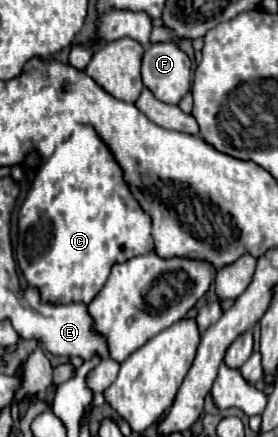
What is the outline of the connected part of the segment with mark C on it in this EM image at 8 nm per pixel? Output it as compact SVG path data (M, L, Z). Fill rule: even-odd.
M78 126L68 140L56 146L48 162L38 168L32 188L18 212L20 240L16 260L30 286L36 286L44 302L88 304L106 282L114 262L122 262L154 250L152 218L142 210L124 180L124 172L106 142L90 126Z

